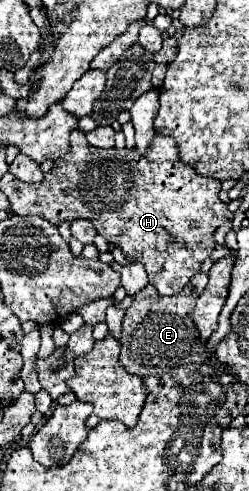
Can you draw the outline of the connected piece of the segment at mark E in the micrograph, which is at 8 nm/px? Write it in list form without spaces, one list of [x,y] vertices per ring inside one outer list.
[[[207,274],[195,276],[183,292],[175,296],[161,296],[151,284],[135,294],[131,308],[125,312],[123,318],[123,336],[121,336],[121,366],[139,378],[151,374],[163,374],[171,368],[183,364],[215,364],[215,358],[207,350],[207,342],[201,340],[195,324],[189,318],[189,312],[195,308],[197,296],[207,286]]]

